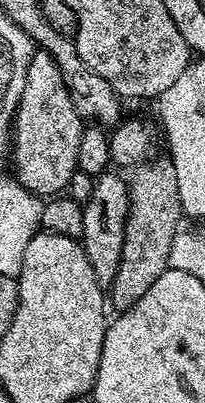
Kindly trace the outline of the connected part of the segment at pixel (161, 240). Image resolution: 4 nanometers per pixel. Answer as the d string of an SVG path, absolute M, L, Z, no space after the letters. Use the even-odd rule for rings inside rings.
M171 158L148 159L136 165L130 172L127 180L129 206L127 208L126 225L124 231L124 245L120 259L119 269L113 283L108 288L108 299L116 307L115 310L125 312L134 306L141 299L147 289L150 289L154 282L169 270L169 255L173 241L178 237L178 225L183 218L180 195L178 193L178 181L176 180L176 169Z

